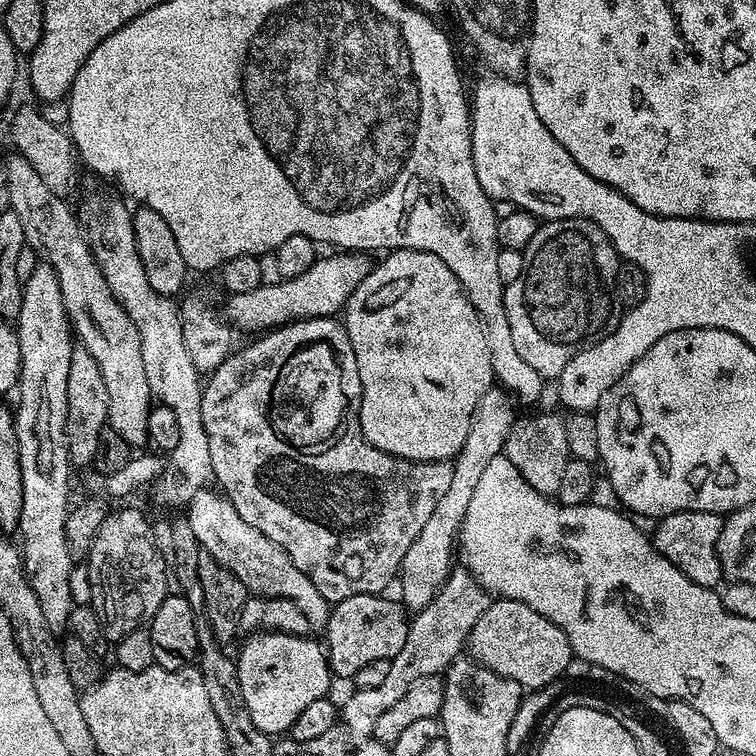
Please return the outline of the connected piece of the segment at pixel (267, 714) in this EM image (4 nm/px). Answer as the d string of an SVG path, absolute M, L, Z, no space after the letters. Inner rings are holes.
M260 630L249 636L252 637L240 648L240 656L235 657L238 683L254 724L268 737L276 738L292 729L298 714L302 714L310 702L318 702L331 693L328 691L334 683L332 668L328 665L325 645L319 639L312 640L311 635L295 636L279 630Z

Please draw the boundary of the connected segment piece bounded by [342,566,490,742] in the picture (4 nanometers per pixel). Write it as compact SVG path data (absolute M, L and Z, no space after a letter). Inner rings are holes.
M463 566L453 567L446 582L436 597L411 617L406 634L406 646L390 660L390 674L386 682L373 688L356 688L353 696L342 704L342 723L353 741L363 742L372 735L374 722L381 714L390 710L414 682L423 676L440 676L465 651L468 635L474 630L478 618L482 618L490 603L489 593L472 577ZM461 651L461 652L460 652Z

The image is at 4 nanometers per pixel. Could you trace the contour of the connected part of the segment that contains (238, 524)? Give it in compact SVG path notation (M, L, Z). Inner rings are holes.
M201 490L186 505L186 517L201 549L213 556L226 570L230 570L248 587L249 593L261 596L277 596L283 600L292 600L302 614L312 623L313 629L320 630L328 623L330 602L318 594L318 586L290 562L286 553L262 530L254 530L250 522L240 517L238 510L219 491Z

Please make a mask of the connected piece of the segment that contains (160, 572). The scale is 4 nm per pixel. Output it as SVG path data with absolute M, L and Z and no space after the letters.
M120 508L117 512L109 511L105 515L104 524L98 530L88 551L86 567L92 591L90 607L96 612L98 622L109 641L115 642L126 634L145 627L154 618L158 606L162 606L164 599L170 595L169 565L164 564L163 556L155 545L149 518L144 517L136 508Z

